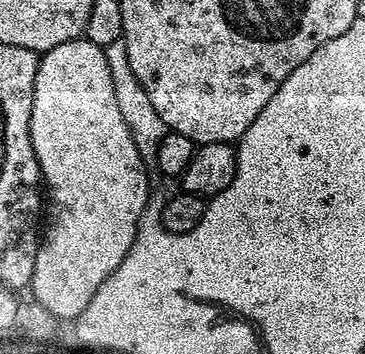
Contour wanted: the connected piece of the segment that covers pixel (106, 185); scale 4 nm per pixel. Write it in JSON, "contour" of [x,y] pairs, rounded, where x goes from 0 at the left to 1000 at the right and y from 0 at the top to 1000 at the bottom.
{"contour":[[[230,110],[162,121],[162,133],[134,138],[104,169],[101,209],[96,212],[96,257],[85,291],[85,404],[101,441],[101,458],[112,475],[121,520],[129,525],[129,556],[145,565],[145,605],[134,613],[134,638],[121,638],[118,667],[110,672],[101,718],[96,720],[96,766],[85,797],[90,816],[88,847],[115,862],[159,910],[197,910],[219,895],[222,881],[249,856],[260,822],[282,811],[282,799],[337,743],[348,709],[359,709],[359,686],[370,686],[375,638],[386,630],[386,613],[397,605],[400,579],[411,576],[408,556],[408,489],[397,480],[400,446],[381,438],[381,415],[359,393],[359,370],[348,370],[348,347],[337,347],[337,325],[326,314],[326,291],[315,282],[315,234],[304,234],[304,189],[293,189],[293,155],[279,130]]]}

